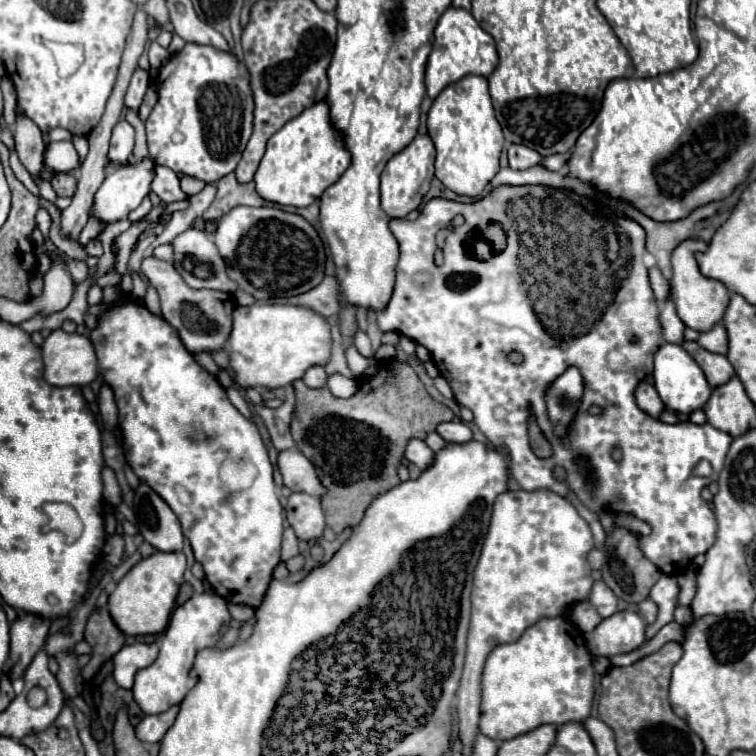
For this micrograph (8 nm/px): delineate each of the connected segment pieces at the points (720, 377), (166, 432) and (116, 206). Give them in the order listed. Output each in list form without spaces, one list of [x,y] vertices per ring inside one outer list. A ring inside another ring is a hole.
[[[683,340],[681,346],[693,356],[693,360],[701,366],[701,370],[705,372],[705,378],[709,382],[711,388],[717,388],[721,386],[721,382],[727,382],[735,372],[733,372],[733,366],[731,362],[727,360],[727,356],[723,354],[713,354],[705,348],[701,348],[697,342],[689,342],[689,340]]]
[[[123,296],[103,314],[99,326],[91,332],[91,342],[97,352],[99,370],[115,392],[127,464],[139,480],[147,482],[171,506],[181,522],[183,536],[191,542],[195,560],[203,566],[207,582],[215,592],[233,604],[259,608],[273,578],[273,570],[281,562],[283,508],[273,482],[273,464],[257,426],[239,414],[223,386],[193,360],[177,338],[177,330],[129,296]]]
[[[145,158],[141,162],[129,162],[125,166],[119,166],[113,172],[109,172],[107,178],[103,180],[103,184],[99,186],[99,190],[95,192],[95,200],[93,200],[93,206],[89,210],[89,216],[97,218],[105,226],[127,218],[129,212],[135,210],[141,204],[141,200],[149,194],[149,190],[151,190],[149,184],[153,180],[153,166],[155,166],[153,160]]]

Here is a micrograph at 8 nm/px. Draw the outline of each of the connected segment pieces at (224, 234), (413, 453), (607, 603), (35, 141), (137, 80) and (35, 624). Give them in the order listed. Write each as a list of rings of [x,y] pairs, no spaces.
[[[235,206],[219,220],[213,240],[227,264],[229,278],[259,302],[309,292],[323,280],[323,242],[315,228],[299,214],[289,214],[267,206]]]
[[[413,440],[405,450],[405,458],[421,470],[427,470],[435,462],[435,452],[423,440]]]
[[[595,582],[593,584],[589,602],[597,608],[597,612],[599,612],[601,618],[607,618],[607,616],[611,616],[611,614],[617,612],[617,596],[603,582]]]
[[[25,116],[17,118],[15,146],[17,146],[19,160],[27,168],[27,172],[31,176],[35,176],[35,178],[51,182],[51,178],[55,176],[55,172],[43,168],[43,158],[41,158],[43,148],[45,148],[45,144],[43,144],[43,132],[39,130],[39,126],[33,120],[29,120]]]
[[[135,70],[133,78],[131,78],[131,84],[127,88],[127,94],[125,94],[125,108],[139,114],[139,106],[143,104],[143,96],[147,92],[147,86],[149,86],[147,72],[145,70]]]
[[[35,614],[19,616],[11,624],[11,656],[9,656],[13,662],[9,664],[11,680],[19,678],[27,670],[33,656],[43,648],[49,628],[51,628],[51,618]]]

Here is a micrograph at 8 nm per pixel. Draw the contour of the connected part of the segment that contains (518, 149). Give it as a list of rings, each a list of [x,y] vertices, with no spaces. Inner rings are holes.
[[[509,146],[509,166],[513,170],[525,170],[529,166],[535,166],[541,162],[541,156],[535,150],[529,150],[527,146]]]

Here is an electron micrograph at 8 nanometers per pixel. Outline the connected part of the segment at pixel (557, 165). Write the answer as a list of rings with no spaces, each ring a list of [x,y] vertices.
[[[553,154],[553,156],[549,156],[549,158],[543,160],[543,166],[549,166],[549,170],[563,172],[563,168],[567,168],[567,156],[563,156],[563,154]]]

